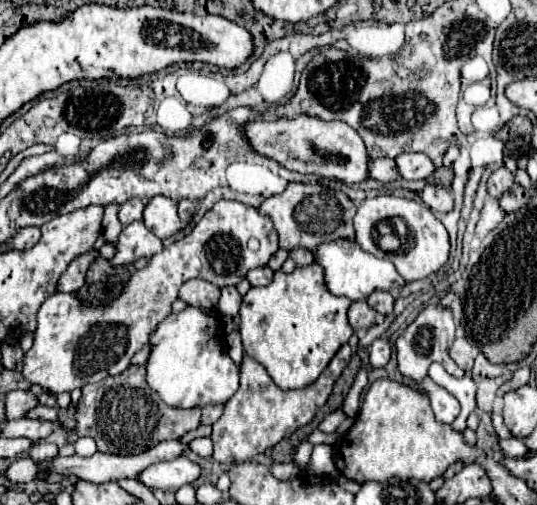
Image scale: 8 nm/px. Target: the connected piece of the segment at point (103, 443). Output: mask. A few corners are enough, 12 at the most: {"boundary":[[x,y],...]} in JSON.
{"boundary":[[130,366],[86,384],[76,434],[140,454],[200,426]]}

